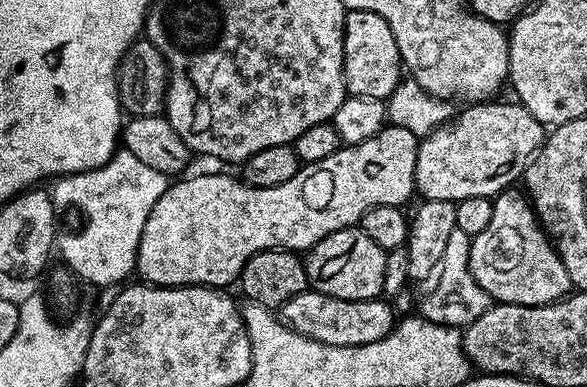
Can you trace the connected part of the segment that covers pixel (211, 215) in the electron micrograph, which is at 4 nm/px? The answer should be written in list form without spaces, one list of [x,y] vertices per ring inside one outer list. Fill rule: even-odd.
[[[391,124],[385,125],[383,130],[378,131],[370,140],[362,140],[362,144],[353,146],[341,145],[340,149],[334,152],[334,156],[326,156],[321,162],[310,162],[301,165],[300,171],[286,184],[274,184],[274,188],[254,188],[246,184],[239,177],[231,178],[228,174],[196,174],[193,178],[181,177],[173,181],[162,192],[157,203],[150,208],[147,226],[152,226],[152,279],[148,281],[149,286],[211,286],[213,288],[228,288],[228,285],[235,283],[240,277],[242,268],[250,256],[254,256],[263,250],[291,250],[293,252],[307,252],[311,250],[318,240],[330,236],[339,230],[346,230],[355,227],[360,218],[370,208],[375,206],[398,206],[403,207],[408,197],[416,194],[416,181],[414,180],[414,164],[418,160],[418,148],[420,147],[418,136],[412,128],[402,128]]]

